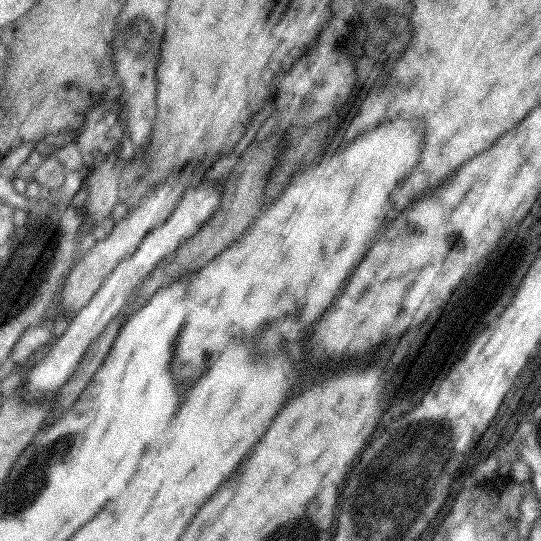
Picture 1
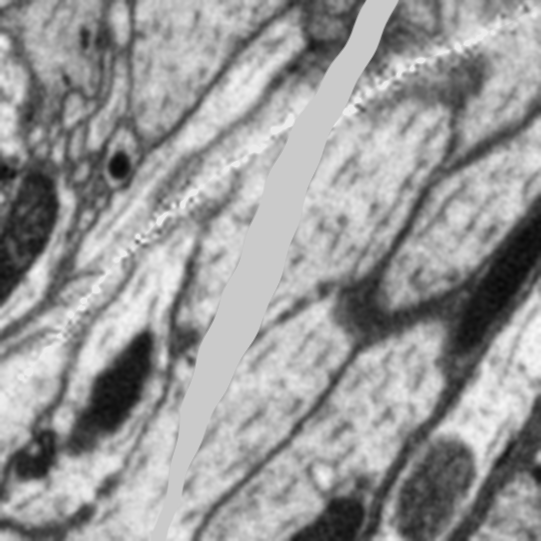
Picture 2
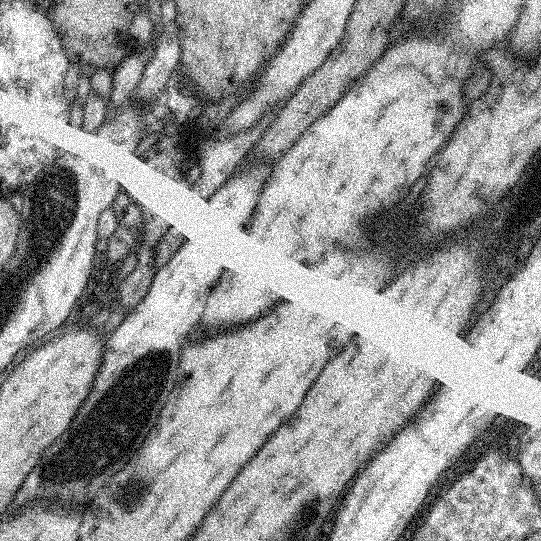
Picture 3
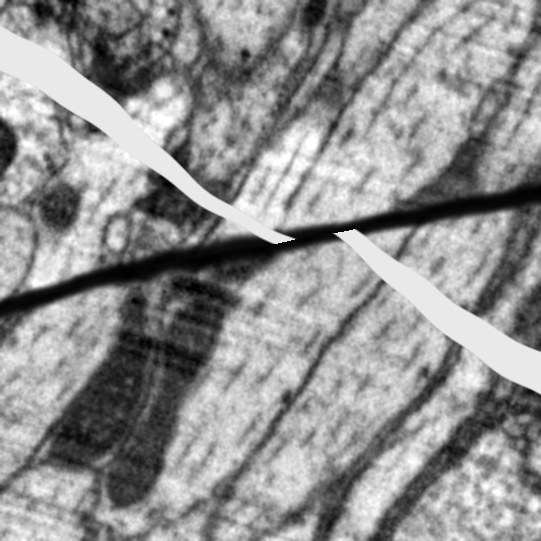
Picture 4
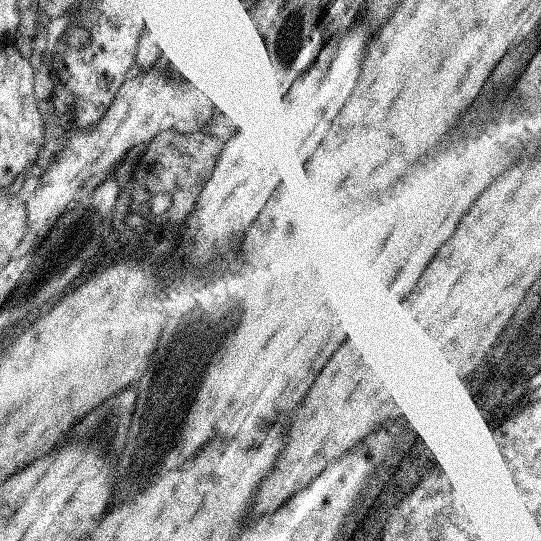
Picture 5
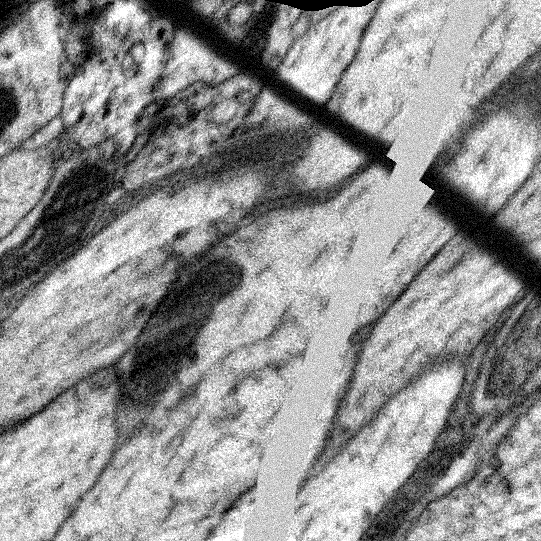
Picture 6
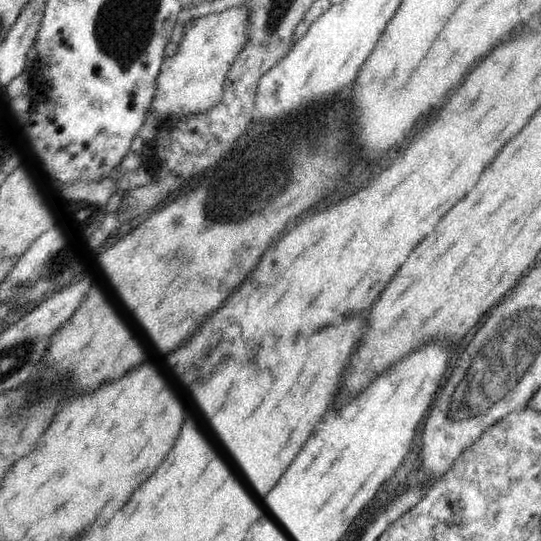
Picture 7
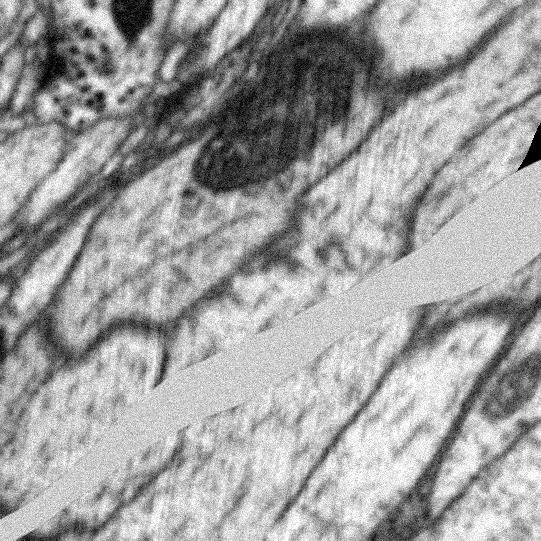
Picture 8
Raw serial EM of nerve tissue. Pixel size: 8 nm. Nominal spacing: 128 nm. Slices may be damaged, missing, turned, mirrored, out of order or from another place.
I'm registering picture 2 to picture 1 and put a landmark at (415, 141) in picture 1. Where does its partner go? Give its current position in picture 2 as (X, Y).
(432, 141)

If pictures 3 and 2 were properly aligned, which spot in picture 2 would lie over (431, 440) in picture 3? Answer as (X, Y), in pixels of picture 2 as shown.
(472, 430)

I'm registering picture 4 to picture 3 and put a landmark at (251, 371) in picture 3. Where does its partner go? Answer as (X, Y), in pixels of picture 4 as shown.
(245, 357)

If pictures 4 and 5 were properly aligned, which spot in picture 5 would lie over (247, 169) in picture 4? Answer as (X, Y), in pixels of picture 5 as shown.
(221, 159)

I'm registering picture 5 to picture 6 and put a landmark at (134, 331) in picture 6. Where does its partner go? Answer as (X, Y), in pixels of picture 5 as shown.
(147, 361)

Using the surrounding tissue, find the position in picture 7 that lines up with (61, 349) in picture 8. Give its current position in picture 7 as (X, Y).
(96, 348)

